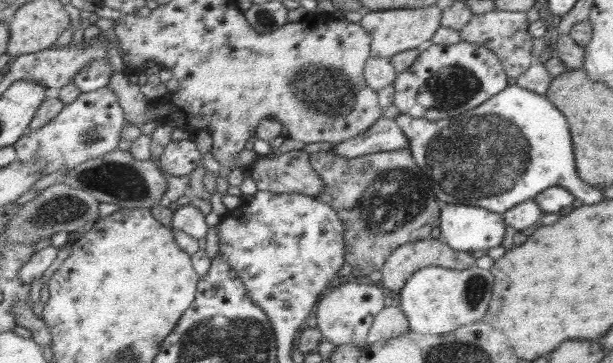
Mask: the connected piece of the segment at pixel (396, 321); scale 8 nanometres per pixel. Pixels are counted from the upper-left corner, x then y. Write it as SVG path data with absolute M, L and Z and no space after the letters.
M390 306L377 316L368 340L370 343L381 342L409 332L412 332L409 316L400 306Z

